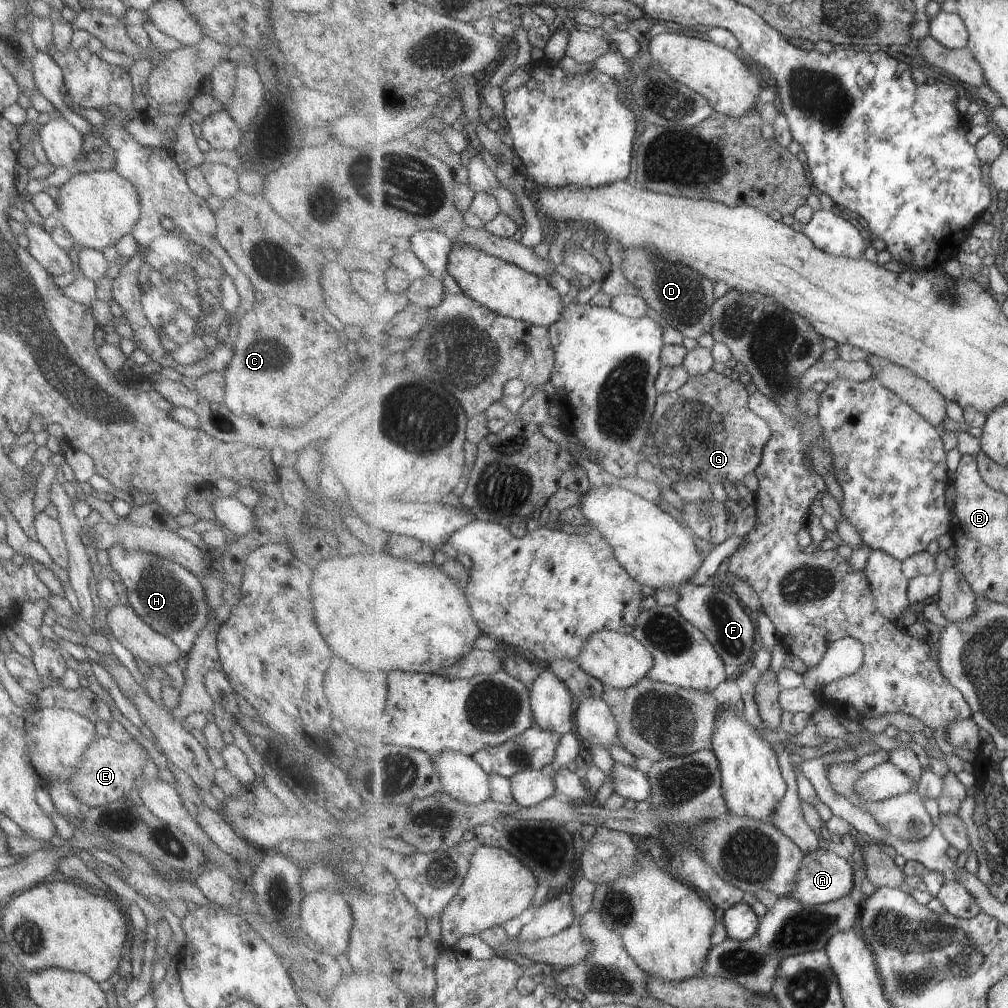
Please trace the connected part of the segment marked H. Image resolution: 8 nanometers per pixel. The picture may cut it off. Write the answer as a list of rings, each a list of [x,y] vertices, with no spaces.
[[[121,545],[106,549],[109,567],[127,591],[127,605],[147,626],[169,638],[185,656],[197,633],[205,626],[208,608],[198,576],[153,552],[127,550]]]

